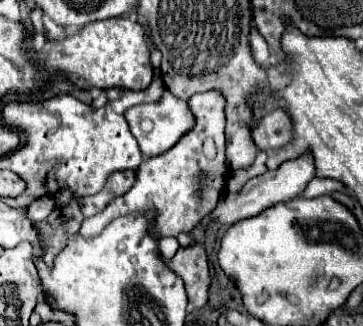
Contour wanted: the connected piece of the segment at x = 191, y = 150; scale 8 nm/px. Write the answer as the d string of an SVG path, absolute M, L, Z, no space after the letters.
M206 91L192 95L188 103L194 115L198 115L194 131L190 131L186 139L180 139L170 151L142 161L136 171L134 187L126 195L110 201L102 213L84 219L80 227L82 235L96 235L110 219L126 215L128 211L146 211L146 207L154 207L158 211L158 237L174 237L178 231L192 231L210 211L214 211L228 179L228 169L224 165L224 101L216 91Z

